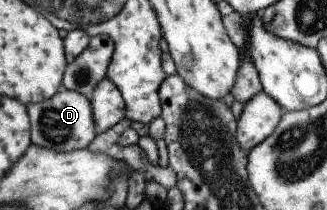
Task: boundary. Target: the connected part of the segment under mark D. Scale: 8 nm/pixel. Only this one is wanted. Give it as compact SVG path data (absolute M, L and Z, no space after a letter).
M62 88L54 97L37 104L31 103L27 108L31 114L31 140L40 147L58 152L73 152L90 147L95 141L95 111L91 100L79 91Z

